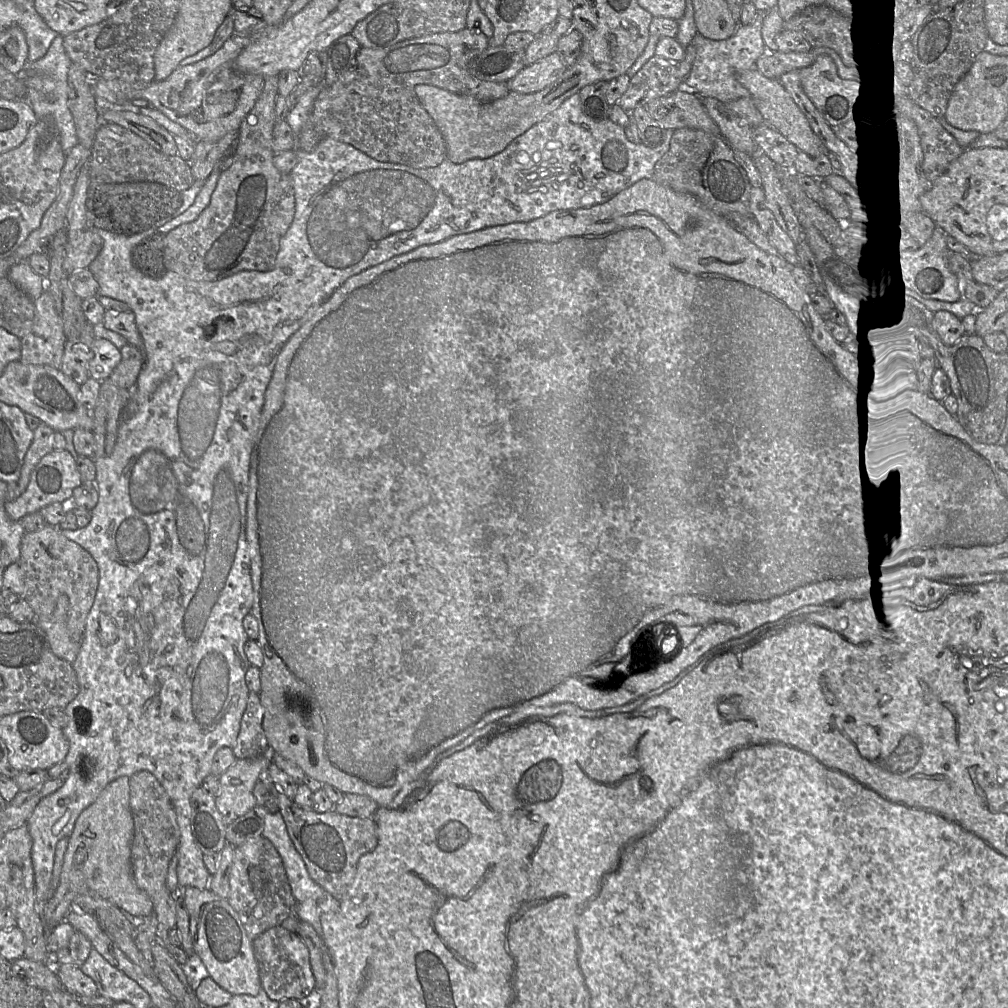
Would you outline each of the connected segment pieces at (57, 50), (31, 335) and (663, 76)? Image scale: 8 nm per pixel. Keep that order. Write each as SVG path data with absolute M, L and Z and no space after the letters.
M57 35L45 56L25 64L25 69L28 71L28 77L24 80L27 86L25 98L7 100L25 101L32 107L37 119L52 119L59 134L62 150L67 154L78 143L78 139L72 114L68 108L67 75L72 61L66 53L63 39L64 36Z
M48 290L32 299L36 314L30 331L21 338L20 362L60 369L67 341L62 320Z
M653 56L630 78L625 93L616 104L631 112L638 106L678 90L683 80L680 78L678 61L669 61Z

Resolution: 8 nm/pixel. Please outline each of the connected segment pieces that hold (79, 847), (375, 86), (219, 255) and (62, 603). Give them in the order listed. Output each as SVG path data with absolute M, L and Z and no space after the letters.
M121 776L110 782L101 791L97 799L78 816L73 831L68 838L58 887L49 899L39 906L39 914L46 928L66 920L66 915L71 909L72 901L80 894L97 894L135 916L149 916L153 913L153 903L150 897L137 886L133 877L131 843L134 834L134 822L129 799L129 777Z
M467 28L456 32L442 32L407 39L392 46L371 49L361 47L356 55L355 65L335 83L325 86L313 103L307 124L297 136L297 147L312 152L324 138L347 143L380 162L392 162L415 169L438 166L446 159L445 140L417 98L416 85L432 85L457 95L471 96L480 102L492 102L509 92L506 82L482 81L468 72L469 62L489 46L489 39L483 33Z
M278 76L264 78L263 89L254 107L243 119L238 130L237 140L233 147L233 163L222 171L217 180L215 190L211 195L209 205L200 213L196 220L182 224L164 235L163 265L168 271L175 272L180 276L192 281L217 281L241 271L261 271L266 272L273 269L275 259L279 250L280 240L289 229L295 214L295 197L289 174L281 173L274 165L273 158L273 128L275 125L275 99L278 95Z
M62 594L58 597L56 607L49 619L35 619L45 632L52 652L59 658L73 663L81 648L81 641L70 637L67 629L69 598Z

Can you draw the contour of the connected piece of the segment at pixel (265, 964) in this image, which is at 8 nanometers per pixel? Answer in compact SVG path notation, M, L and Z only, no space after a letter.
M278 925L254 938L252 946L261 987L270 999L278 1002L284 998L297 999L301 1002L313 1000L316 983L311 969L309 950L295 932Z

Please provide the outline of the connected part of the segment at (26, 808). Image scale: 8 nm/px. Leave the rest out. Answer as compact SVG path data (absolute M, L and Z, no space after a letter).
M47 778L38 787L29 791L18 791L6 804L1 819L1 829L9 830L26 824L41 799L55 792L65 780Z

